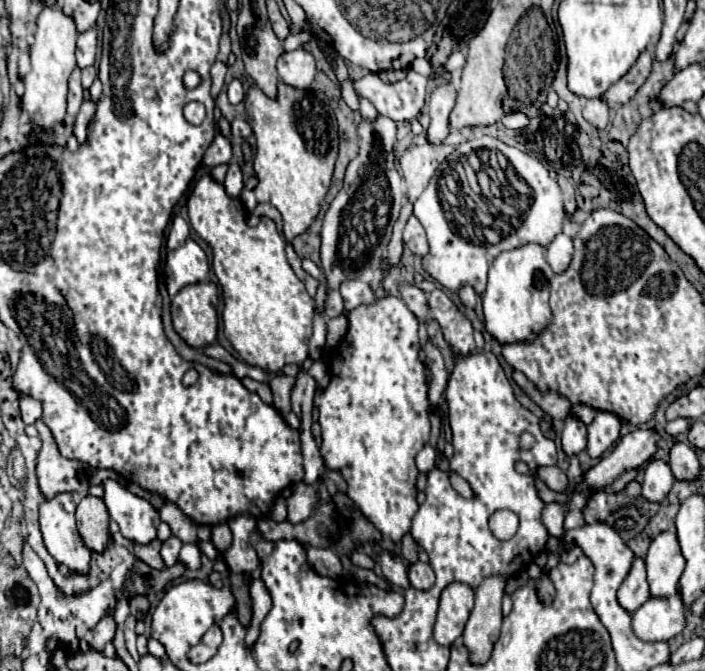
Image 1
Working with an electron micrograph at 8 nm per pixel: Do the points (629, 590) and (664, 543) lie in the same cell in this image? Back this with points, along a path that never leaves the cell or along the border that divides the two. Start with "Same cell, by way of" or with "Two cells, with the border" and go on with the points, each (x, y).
Two cells, with the border (644, 558), (646, 566), (646, 577), (647, 582), (649, 583), (650, 597)

